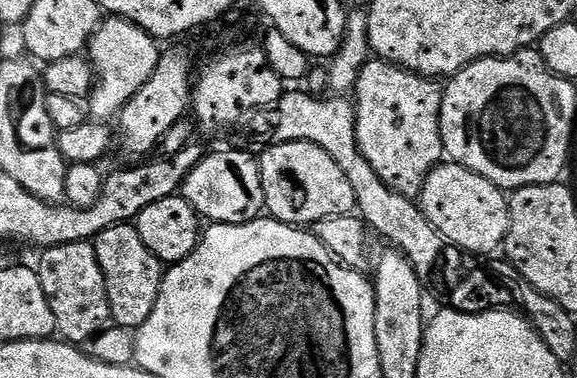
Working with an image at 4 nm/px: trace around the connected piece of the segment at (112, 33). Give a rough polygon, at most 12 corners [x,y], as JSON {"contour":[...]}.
{"contour":[[128,18],[100,21],[89,61],[96,119],[153,76],[161,46]]}

